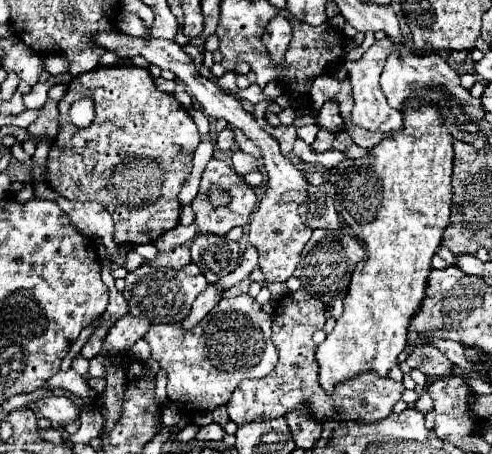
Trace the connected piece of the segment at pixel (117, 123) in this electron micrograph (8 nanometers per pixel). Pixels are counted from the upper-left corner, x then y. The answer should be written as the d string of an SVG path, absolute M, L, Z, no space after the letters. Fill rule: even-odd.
M133 64L97 66L87 74L75 76L67 94L59 100L61 126L47 158L47 184L73 202L101 202L113 216L113 240L121 244L149 244L179 224L179 190L193 166L193 152L201 142L195 122L179 106L173 94L159 92L153 76ZM89 96L95 106L95 118L87 128L77 128L69 120L69 108L79 98ZM133 162L153 162L153 178L163 178L155 202L123 206L115 202L115 192L123 182L131 182Z

